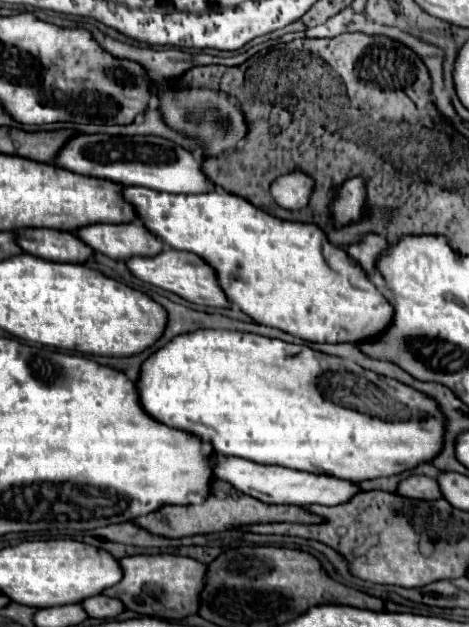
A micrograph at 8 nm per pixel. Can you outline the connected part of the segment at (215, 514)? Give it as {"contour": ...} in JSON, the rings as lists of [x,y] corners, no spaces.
{"contour":[[[214,479],[210,483],[210,493],[202,505],[164,505],[162,509],[136,517],[132,523],[140,529],[146,529],[152,535],[160,537],[190,537],[198,533],[218,533],[238,527],[238,525],[248,525],[248,523],[276,523],[276,521],[286,521],[286,523],[318,523],[320,519],[312,515],[310,511],[294,505],[266,505],[250,495],[244,495],[236,491],[230,483]]]}

